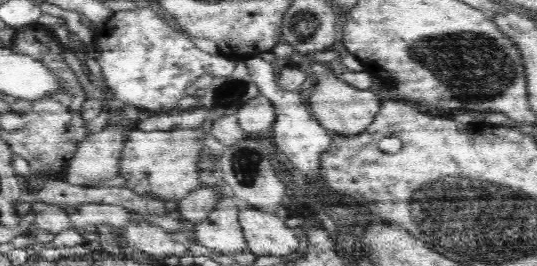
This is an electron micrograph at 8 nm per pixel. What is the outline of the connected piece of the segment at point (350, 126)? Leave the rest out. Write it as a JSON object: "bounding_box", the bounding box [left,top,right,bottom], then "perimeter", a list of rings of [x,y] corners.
{"bounding_box":[306,63,380,135],"perimeter":[[[312,63],[310,71],[316,75],[318,83],[314,87],[314,93],[310,100],[306,101],[312,107],[312,115],[314,119],[320,122],[320,125],[327,129],[331,135],[336,132],[340,134],[355,134],[362,131],[362,127],[366,128],[370,124],[370,119],[374,119],[374,115],[378,113],[380,107],[380,97],[370,90],[362,90],[347,83],[345,80],[336,79],[331,69],[320,63]]]}

